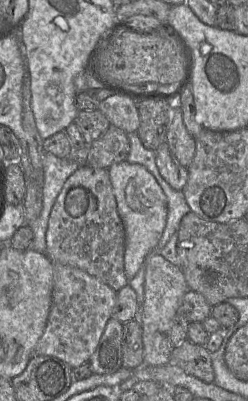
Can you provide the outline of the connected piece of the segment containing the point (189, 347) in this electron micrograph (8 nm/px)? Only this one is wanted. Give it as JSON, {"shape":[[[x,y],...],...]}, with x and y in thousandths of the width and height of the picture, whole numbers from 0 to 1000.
{"shape":[[[758,845],[702,865],[681,908],[722,915],[750,933],[827,955],[859,955],[863,950],[851,880],[827,863],[790,860]]]}

